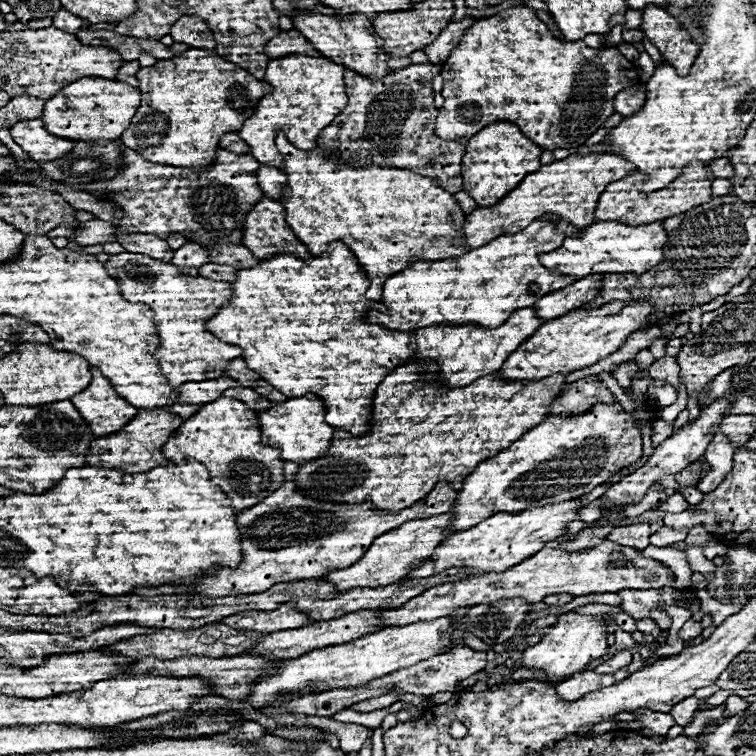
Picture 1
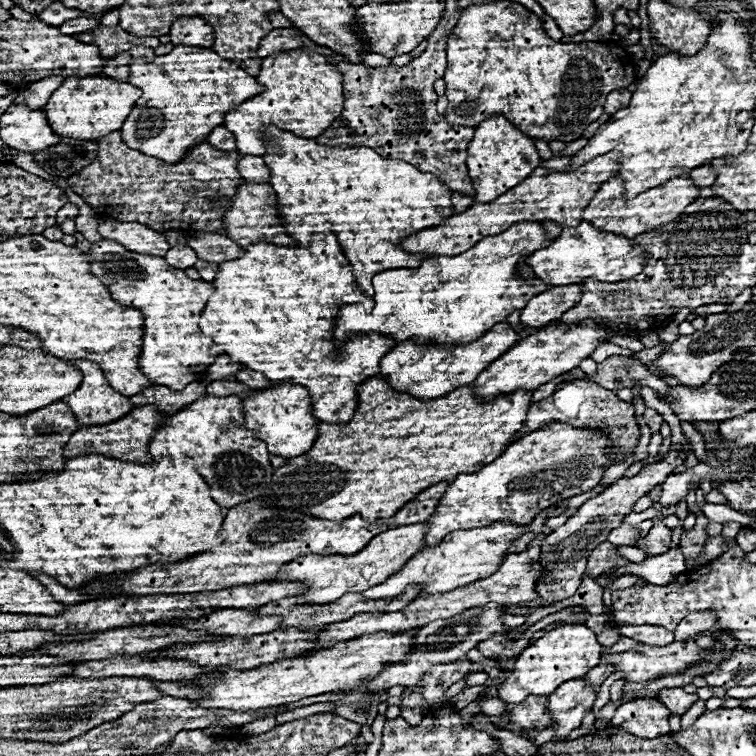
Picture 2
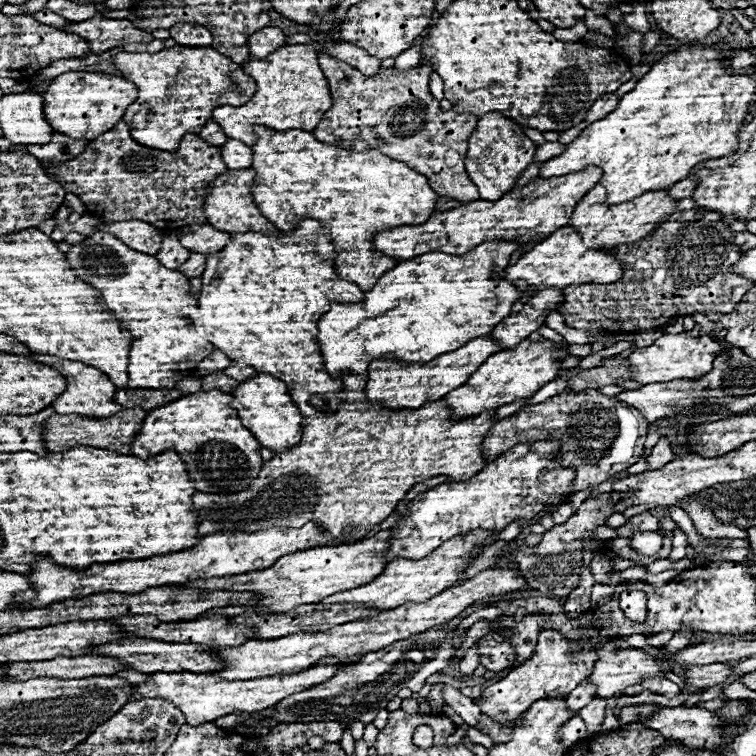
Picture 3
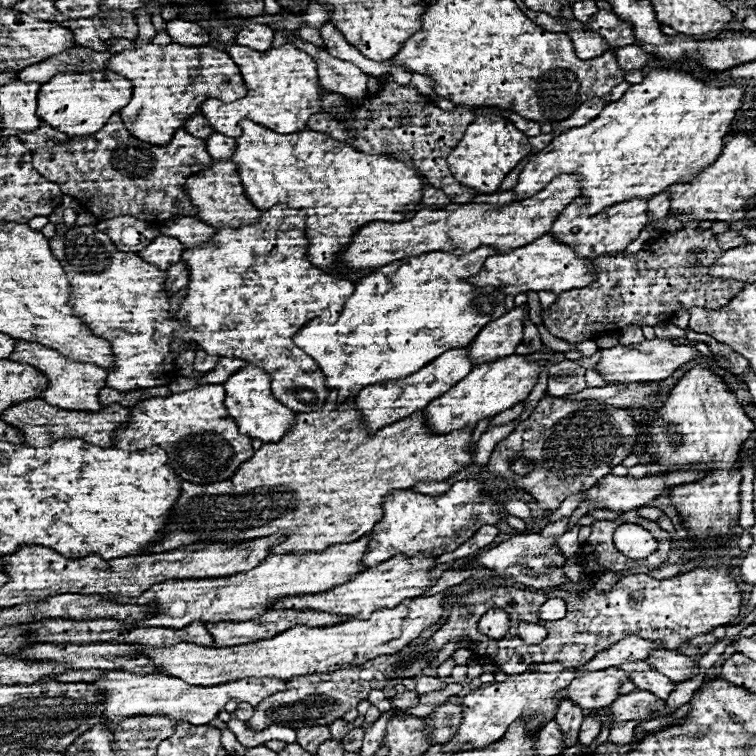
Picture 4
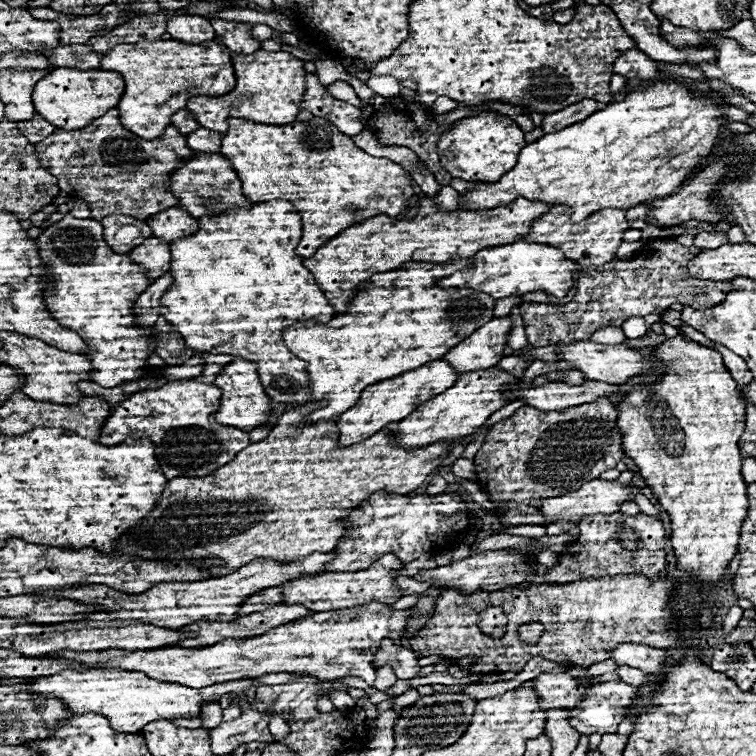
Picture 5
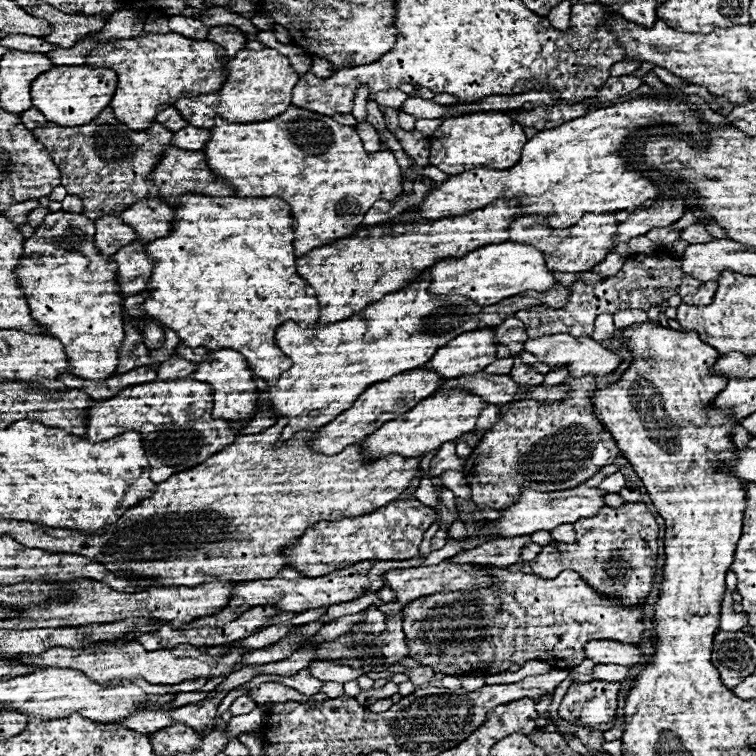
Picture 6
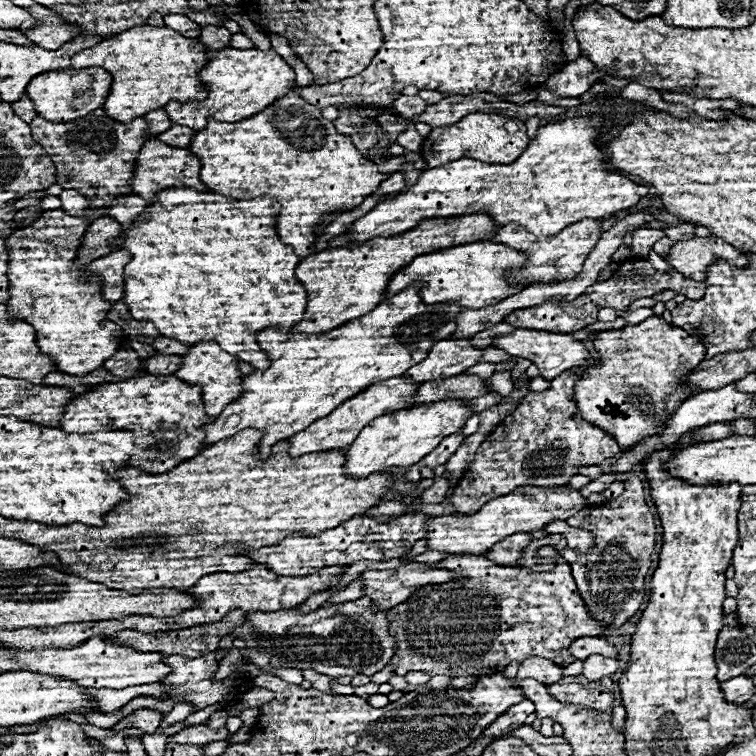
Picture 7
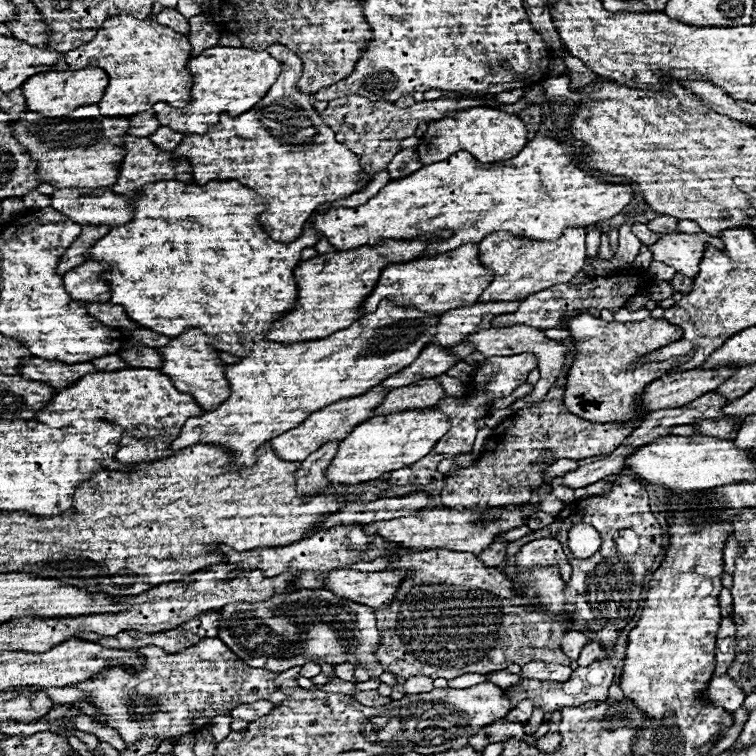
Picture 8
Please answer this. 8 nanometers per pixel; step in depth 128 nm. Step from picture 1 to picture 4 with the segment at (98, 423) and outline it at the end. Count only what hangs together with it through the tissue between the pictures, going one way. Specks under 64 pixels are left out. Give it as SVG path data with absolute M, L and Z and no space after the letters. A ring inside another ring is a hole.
M16 340L16 348L10 360L30 364L48 376L50 384L42 398L46 402L52 402L52 406L64 406L64 410L100 410L102 404L98 400L98 394L102 388L106 388L108 378L106 370L100 370L98 366L84 366L80 362L70 362L54 350L46 350L36 342L24 342L24 340Z

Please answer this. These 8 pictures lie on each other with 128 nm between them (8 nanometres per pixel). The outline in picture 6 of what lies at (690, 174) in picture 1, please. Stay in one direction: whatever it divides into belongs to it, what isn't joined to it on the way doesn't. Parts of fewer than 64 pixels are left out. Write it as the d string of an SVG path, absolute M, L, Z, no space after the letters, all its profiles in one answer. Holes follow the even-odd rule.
M528 214L516 218L510 226L510 240L520 244L530 244L544 252L548 258L548 268L554 272L588 272L596 264L600 264L610 250L614 248L612 238L616 236L616 214L584 214L576 226L556 228L548 226L548 222L540 222L544 214Z

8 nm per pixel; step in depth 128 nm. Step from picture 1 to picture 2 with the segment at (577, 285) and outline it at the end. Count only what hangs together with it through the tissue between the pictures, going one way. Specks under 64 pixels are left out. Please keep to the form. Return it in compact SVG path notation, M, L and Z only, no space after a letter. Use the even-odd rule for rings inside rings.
M554 286L548 292L536 294L522 310L520 324L528 328L542 328L554 320L560 320L564 310L570 310L580 302L580 286Z

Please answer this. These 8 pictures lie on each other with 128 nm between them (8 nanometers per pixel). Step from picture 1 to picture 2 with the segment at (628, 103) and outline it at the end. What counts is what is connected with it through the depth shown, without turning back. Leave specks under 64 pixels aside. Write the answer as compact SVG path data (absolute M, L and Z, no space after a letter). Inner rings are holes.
M628 88L616 90L612 96L608 96L608 100L604 104L604 112L614 114L616 110L624 110L624 106L630 102L630 96L632 96L632 92Z

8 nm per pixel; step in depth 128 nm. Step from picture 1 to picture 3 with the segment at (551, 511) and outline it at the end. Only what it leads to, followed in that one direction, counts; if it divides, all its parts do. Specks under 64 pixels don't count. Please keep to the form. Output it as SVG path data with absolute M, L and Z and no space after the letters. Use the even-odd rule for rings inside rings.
M470 530L468 534L460 534L460 538L450 538L440 548L436 548L432 554L428 554L422 560L410 560L410 558L396 558L392 560L380 576L376 576L370 584L332 594L324 598L320 604L376 604L382 610L392 610L396 606L402 606L404 602L426 602L434 594L440 594L446 588L458 586L466 578L462 576L462 570L476 560L482 554L484 546L494 544L498 532L492 530ZM478 546L478 552L472 556L472 548Z

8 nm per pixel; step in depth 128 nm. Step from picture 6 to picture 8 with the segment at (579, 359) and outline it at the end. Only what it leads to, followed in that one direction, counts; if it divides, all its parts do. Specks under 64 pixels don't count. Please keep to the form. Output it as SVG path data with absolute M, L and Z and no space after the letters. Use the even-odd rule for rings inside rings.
M516 324L516 326L508 326L508 328L488 328L488 330L480 330L472 336L468 336L464 342L474 342L476 344L476 352L482 352L484 356L508 356L508 354L522 354L522 352L532 352L536 354L538 360L538 370L540 370L540 380L536 382L536 390L526 394L524 398L516 400L512 404L512 410L520 410L520 408L528 408L538 404L544 394L548 392L548 388L558 380L560 372L566 366L566 354L568 354L568 346L562 340L552 340L544 334L544 330L526 326L526 324Z

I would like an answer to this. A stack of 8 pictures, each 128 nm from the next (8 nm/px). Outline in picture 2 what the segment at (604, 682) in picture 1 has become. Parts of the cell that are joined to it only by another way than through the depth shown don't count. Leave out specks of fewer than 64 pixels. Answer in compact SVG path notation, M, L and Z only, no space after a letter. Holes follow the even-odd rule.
M578 678L576 682L564 682L564 686L558 686L554 694L548 696L548 712L554 718L554 732L564 738L574 728L578 728L584 720L584 716L592 710L592 704L600 692L600 686L586 684L584 678Z

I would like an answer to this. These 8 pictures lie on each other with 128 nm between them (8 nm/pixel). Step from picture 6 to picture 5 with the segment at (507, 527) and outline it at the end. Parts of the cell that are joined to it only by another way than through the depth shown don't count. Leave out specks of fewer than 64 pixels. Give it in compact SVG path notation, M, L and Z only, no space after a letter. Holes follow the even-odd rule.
M592 480L580 490L558 496L544 498L540 512L552 520L568 520L572 516L594 516L594 514L614 514L620 512L624 502L634 502L632 484L620 484L618 480Z

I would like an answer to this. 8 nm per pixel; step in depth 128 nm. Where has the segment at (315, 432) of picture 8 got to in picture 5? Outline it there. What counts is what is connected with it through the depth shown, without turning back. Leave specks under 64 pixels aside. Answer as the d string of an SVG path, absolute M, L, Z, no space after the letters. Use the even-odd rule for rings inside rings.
M440 358L436 362L428 362L428 364L420 366L420 370L412 370L412 372L396 376L392 380L384 380L384 382L366 386L364 392L360 394L360 400L356 402L356 406L346 410L338 418L340 446L344 448L354 442L362 442L362 440L374 436L376 432L380 432L384 426L404 420L408 414L412 414L412 410L416 410L416 406L420 406L420 404L428 402L430 398L434 398L436 394L442 394L444 390L452 388L452 384L456 384L458 378L460 378L460 372L456 372L444 358Z

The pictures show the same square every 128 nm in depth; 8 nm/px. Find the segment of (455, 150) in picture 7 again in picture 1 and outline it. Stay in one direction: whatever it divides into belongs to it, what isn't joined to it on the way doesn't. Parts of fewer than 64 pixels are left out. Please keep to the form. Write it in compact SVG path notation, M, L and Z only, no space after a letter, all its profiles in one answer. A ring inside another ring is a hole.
M496 122L494 126L486 126L466 144L466 154L462 158L462 190L468 192L478 202L478 206L494 206L528 174L540 170L540 156L542 148L526 138L518 126L510 122Z

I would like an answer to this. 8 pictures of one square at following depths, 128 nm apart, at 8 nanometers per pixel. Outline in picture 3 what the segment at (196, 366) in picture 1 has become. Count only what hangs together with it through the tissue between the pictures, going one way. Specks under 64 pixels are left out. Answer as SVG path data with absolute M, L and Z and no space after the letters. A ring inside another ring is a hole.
M96 232L94 236L86 238L82 244L72 246L72 250L68 252L68 262L72 264L72 268L76 270L76 274L92 284L94 288L98 288L102 292L102 302L106 304L106 308L122 320L122 324L132 332L134 342L132 342L132 350L130 350L130 368L128 368L128 376L130 388L154 388L154 390L172 390L176 388L176 384L186 378L188 370L194 370L198 366L200 360L204 360L208 354L212 354L214 346L206 340L202 340L192 322L188 320L184 308L188 306L196 306L196 294L190 292L190 280L184 280L184 274L178 270L170 270L166 266L162 266L154 256L136 252L128 246L124 246L124 242L120 242L116 236L112 234L104 234L104 232Z

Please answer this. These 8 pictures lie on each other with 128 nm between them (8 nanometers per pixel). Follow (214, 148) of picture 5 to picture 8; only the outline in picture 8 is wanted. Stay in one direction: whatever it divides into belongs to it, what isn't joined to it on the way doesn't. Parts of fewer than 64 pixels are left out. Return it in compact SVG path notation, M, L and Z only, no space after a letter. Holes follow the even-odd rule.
M160 126L152 136L152 142L156 142L156 146L160 146L162 150L174 150L180 144L180 138L184 138L182 132L176 132L168 126Z

